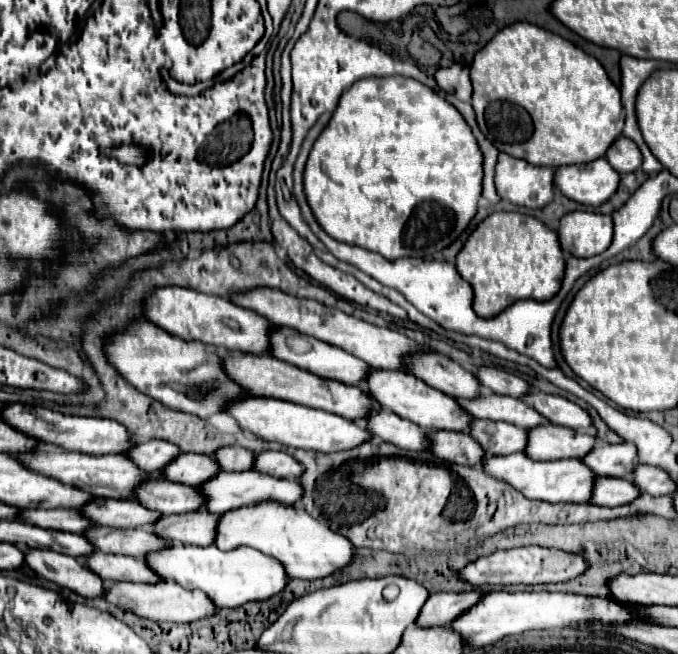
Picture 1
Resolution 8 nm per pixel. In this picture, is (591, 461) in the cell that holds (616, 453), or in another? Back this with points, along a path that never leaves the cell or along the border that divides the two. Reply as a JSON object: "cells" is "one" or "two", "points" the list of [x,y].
{"cells":"one","points":[[596,465]]}

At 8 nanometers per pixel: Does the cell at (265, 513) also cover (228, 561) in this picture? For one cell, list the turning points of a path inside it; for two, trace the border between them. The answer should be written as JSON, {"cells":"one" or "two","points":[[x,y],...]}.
{"cells":"two","points":[[214,545],[223,551],[230,551],[238,546],[254,548],[258,552],[263,552],[266,556],[274,557],[280,564],[283,564],[286,576]]}

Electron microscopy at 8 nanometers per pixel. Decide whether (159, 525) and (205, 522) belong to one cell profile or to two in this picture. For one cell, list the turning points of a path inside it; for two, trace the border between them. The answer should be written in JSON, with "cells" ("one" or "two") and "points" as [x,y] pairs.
{"cells":"one","points":[[182,521]]}

